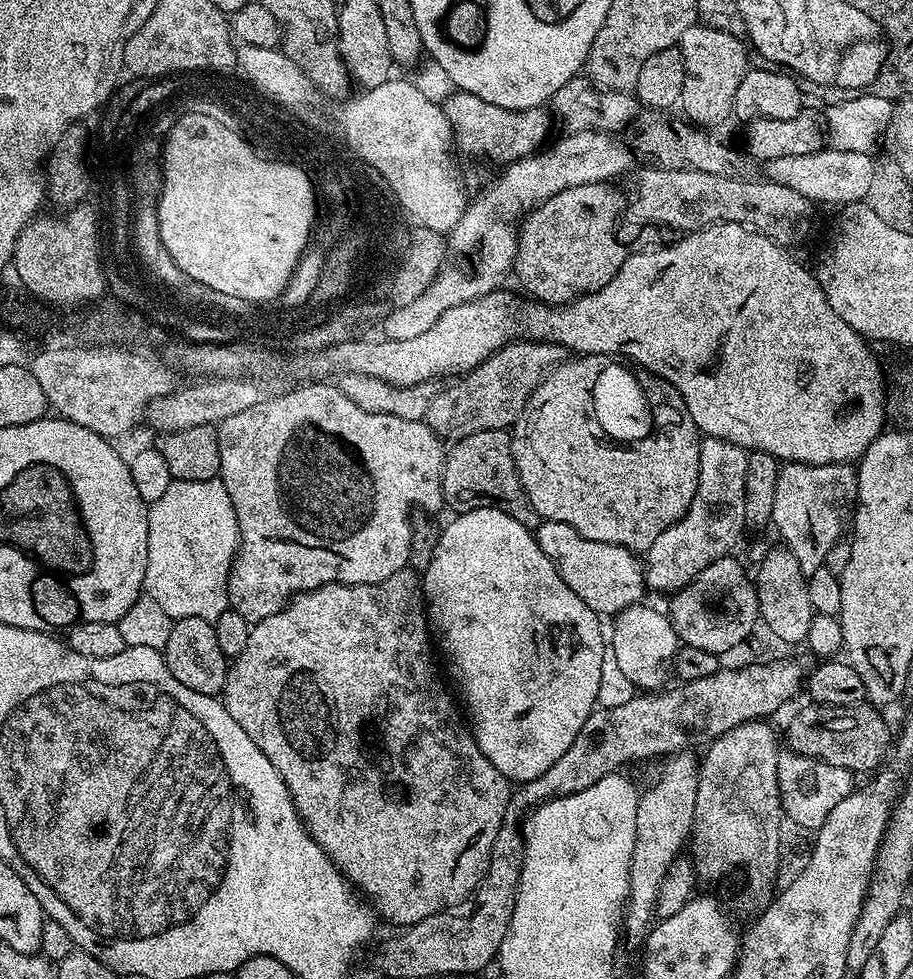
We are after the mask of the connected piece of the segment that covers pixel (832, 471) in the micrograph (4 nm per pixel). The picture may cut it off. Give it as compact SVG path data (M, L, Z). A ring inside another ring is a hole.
M785 463L778 474L778 491L774 494L772 524L784 538L785 547L798 558L799 568L806 576L813 576L823 567L826 554L841 541L855 513L857 496L856 468L847 464L790 464Z

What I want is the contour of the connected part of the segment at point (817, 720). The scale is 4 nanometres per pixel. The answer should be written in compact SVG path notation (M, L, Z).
M861 702L851 708L830 708L808 706L788 724L788 744L797 756L809 756L821 760L829 769L845 768L848 772L868 772L872 774L885 763L888 743L892 736L884 721L883 711Z

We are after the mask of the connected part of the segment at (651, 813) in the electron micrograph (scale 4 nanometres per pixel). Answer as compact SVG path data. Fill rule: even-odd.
M689 754L669 755L663 761L664 769L653 788L643 789L636 802L636 829L634 830L634 850L628 875L628 898L626 915L622 920L622 928L628 931L628 940L639 945L647 936L654 923L657 911L656 899L662 886L662 878L666 878L666 870L685 851L692 835L694 822L694 802L698 799L698 767L697 757Z

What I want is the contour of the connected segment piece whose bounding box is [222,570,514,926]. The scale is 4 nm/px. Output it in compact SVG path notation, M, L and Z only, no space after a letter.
M411 570L396 572L377 584L327 584L309 592L301 592L289 600L278 614L270 614L270 618L251 625L246 646L231 661L222 693L222 703L230 718L234 718L234 722L238 722L246 734L250 734L250 742L254 742L254 746L258 746L258 750L270 758L270 766L280 772L308 835L314 838L328 859L336 863L337 870L349 885L365 892L361 893L370 901L379 919L389 920L399 926L417 924L422 922L422 918L430 918L447 908L453 908L476 891L484 873L488 871L494 838L498 838L498 830L504 815L508 813L508 804L514 791L513 785L477 746L476 737L472 735L461 709L460 712L456 709L448 693L449 685L445 677L442 672L440 677L436 669L432 648L434 652L424 586L417 573Z

